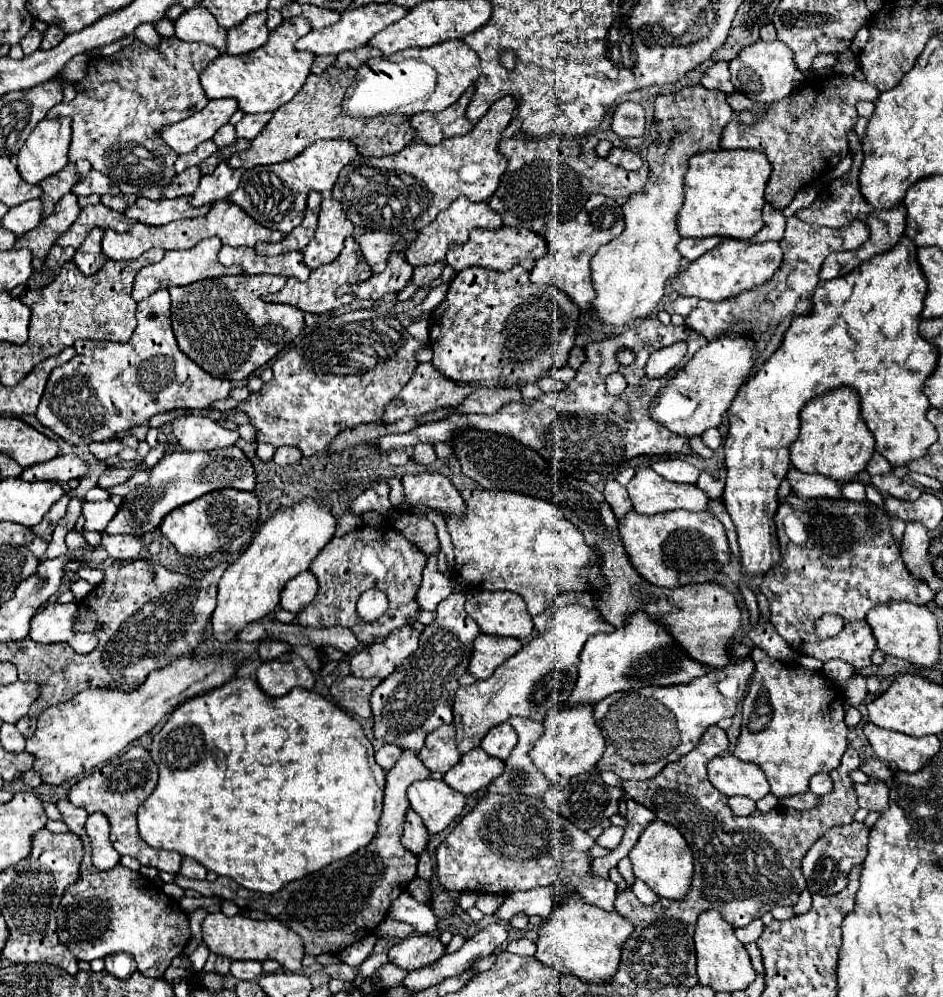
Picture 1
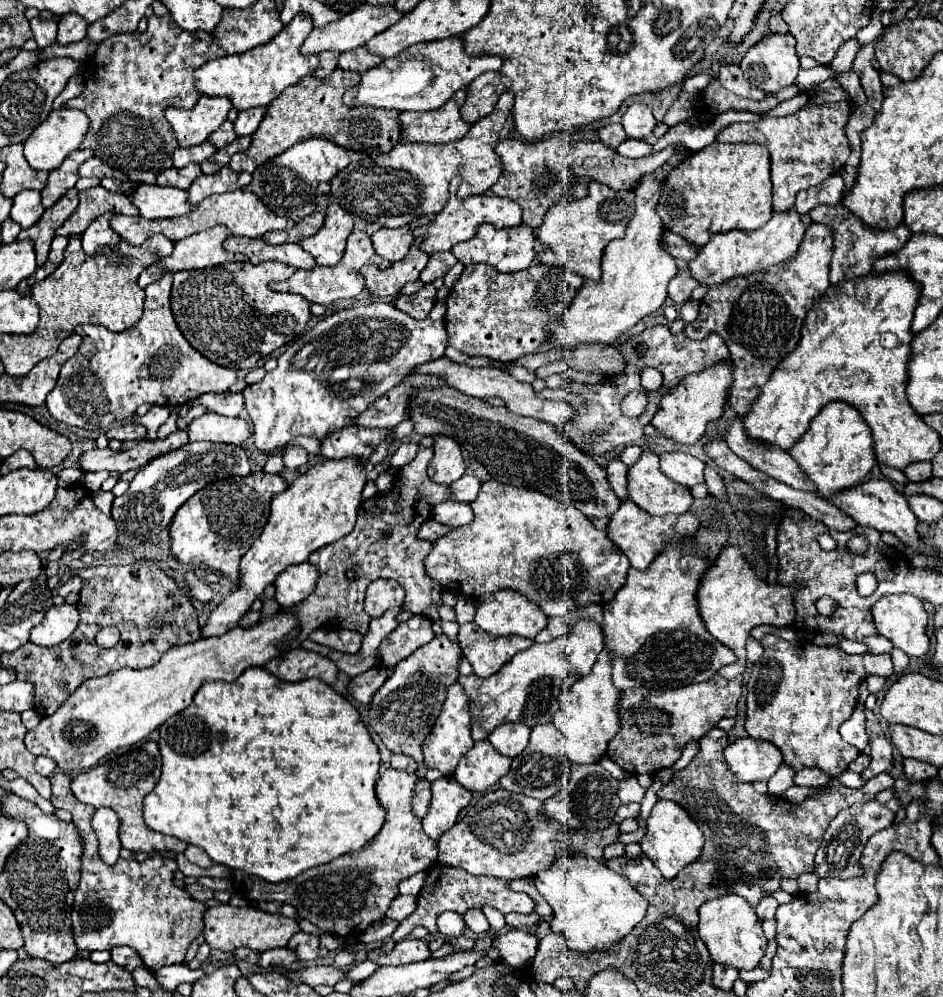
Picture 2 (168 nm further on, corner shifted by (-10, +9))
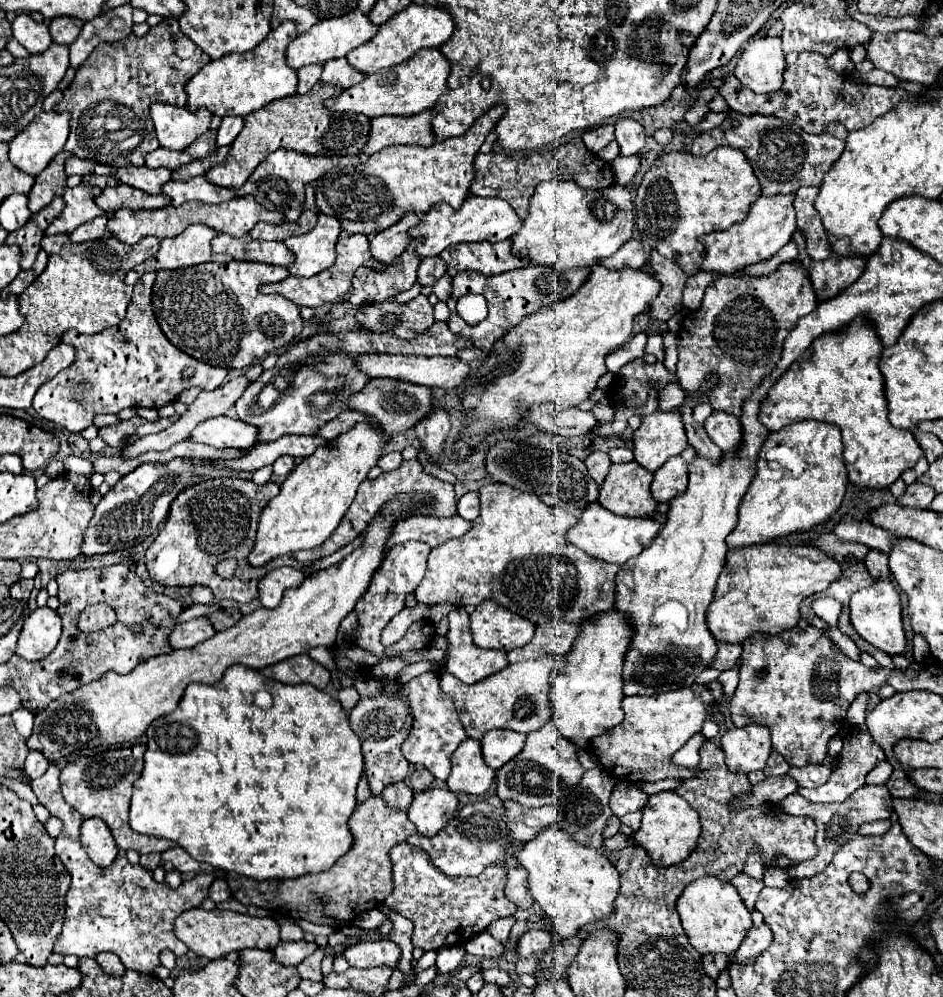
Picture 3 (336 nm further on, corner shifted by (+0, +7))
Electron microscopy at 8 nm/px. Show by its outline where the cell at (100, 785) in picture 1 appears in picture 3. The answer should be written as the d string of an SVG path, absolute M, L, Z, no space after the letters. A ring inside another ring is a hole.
M137 743L133 747L105 751L95 757L75 757L61 769L61 791L63 791L65 801L75 811L79 811L85 819L89 817L103 819L107 827L111 829L119 849L123 851L133 849L137 853L163 853L175 847L175 843L161 837L139 835L129 827L129 821L127 821L133 783L139 779L141 769L143 769L143 753L145 753L145 745Z

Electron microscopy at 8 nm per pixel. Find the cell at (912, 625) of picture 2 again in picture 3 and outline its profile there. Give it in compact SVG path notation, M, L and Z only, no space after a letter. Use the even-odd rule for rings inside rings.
M889 579L875 581L871 587L865 587L851 595L849 603L849 619L853 629L873 647L887 651L887 653L903 653L905 651L905 631L901 623L901 599L897 589L891 585Z

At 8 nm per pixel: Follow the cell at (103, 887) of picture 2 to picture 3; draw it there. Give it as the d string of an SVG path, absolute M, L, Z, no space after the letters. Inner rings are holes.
M49 765L47 773L41 779L33 779L31 781L31 789L35 791L39 803L51 815L55 815L55 817L59 817L63 821L63 831L61 831L61 835L55 841L55 851L57 851L59 859L63 861L63 865L67 867L67 871L71 873L71 877L73 877L71 889L69 889L69 893L65 897L67 899L65 925L63 925L63 931L61 931L53 951L59 953L59 955L75 955L75 957L95 957L101 951L109 951L109 953L115 953L127 969L133 969L133 971L139 971L139 973L153 973L153 969L161 965L159 963L159 953L163 949L171 949L177 957L183 957L189 949L187 949L187 945L183 945L175 937L173 921L183 911L193 909L195 905L201 905L207 899L207 891L209 891L209 885L215 879L213 877L215 871L211 871L211 873L197 873L191 881L183 881L181 887L171 889L165 883L159 885L157 881L153 881L153 873L147 871L145 867L131 865L123 853L113 861L111 867L101 869L87 857L87 853L81 847L79 827L83 823L83 817L71 805L67 805L63 795L61 795L61 789L59 789L59 767L57 765Z

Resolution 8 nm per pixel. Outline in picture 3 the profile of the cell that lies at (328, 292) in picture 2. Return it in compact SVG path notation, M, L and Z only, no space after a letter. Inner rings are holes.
M347 235L347 237L341 237L337 241L337 261L335 261L333 267L321 271L319 275L315 275L311 279L303 279L303 277L293 277L291 275L285 281L261 285L261 291L263 293L279 293L279 295L287 297L289 301L293 301L295 305L299 305L299 307L321 307L325 303L339 301L351 289L351 279L353 279L353 273L355 273L357 267L369 267L369 269L375 269L375 271L383 271L387 265L379 263L371 255L369 241L367 241L365 235Z

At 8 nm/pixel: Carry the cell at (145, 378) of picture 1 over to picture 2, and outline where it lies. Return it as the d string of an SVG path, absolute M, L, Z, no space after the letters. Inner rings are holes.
M165 273L157 283L145 287L145 311L131 329L109 333L99 325L77 327L77 333L83 337L79 351L61 367L57 385L45 403L57 421L103 433L115 421L131 419L135 409L143 403L177 407L209 391L227 391L237 381L233 369L217 367L189 347L171 313L171 283L173 275Z

